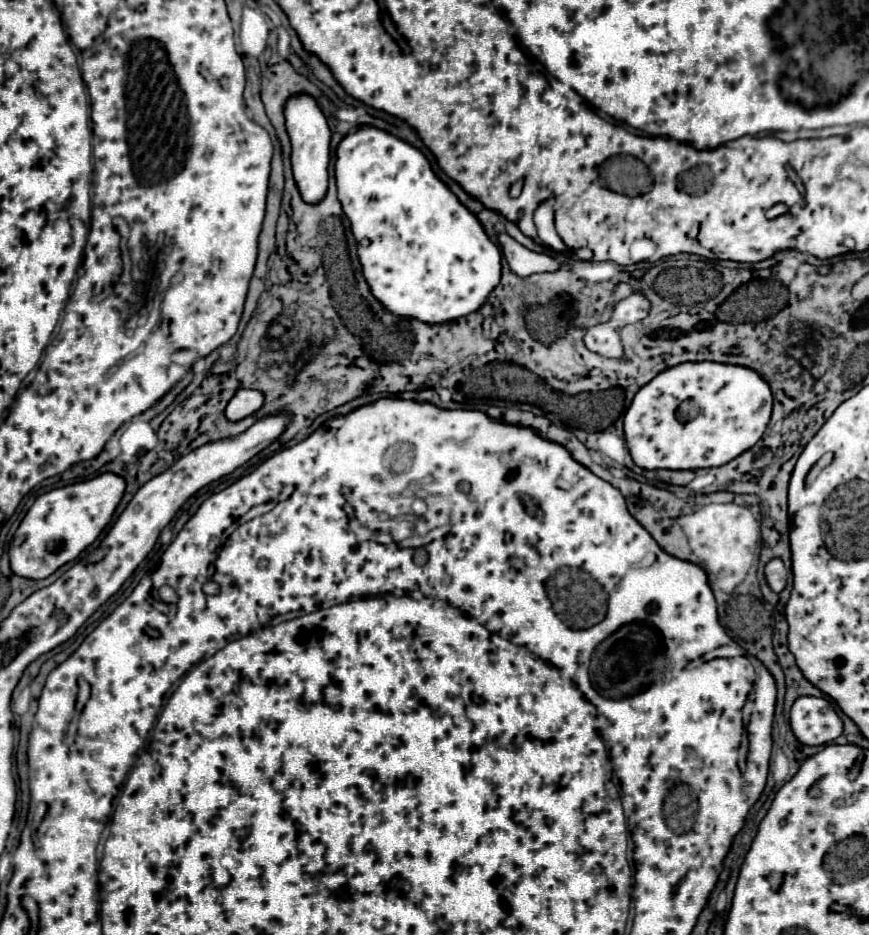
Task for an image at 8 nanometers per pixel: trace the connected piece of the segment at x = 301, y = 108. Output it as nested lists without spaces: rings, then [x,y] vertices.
[[[295,95],[285,105],[285,119],[287,119],[287,133],[291,137],[293,153],[291,153],[291,167],[297,189],[305,203],[315,205],[321,203],[327,195],[327,181],[329,181],[329,159],[331,159],[331,129],[327,125],[325,115],[321,113],[319,105],[309,95]]]

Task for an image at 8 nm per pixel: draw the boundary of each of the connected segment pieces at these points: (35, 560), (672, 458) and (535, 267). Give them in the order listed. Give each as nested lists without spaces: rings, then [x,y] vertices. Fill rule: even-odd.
[[[103,473],[95,479],[53,489],[31,505],[25,519],[17,527],[9,547],[11,571],[27,579],[45,579],[61,565],[73,561],[89,547],[111,521],[125,491],[125,481],[113,473]]]
[[[713,361],[701,363],[681,363],[673,369],[665,369],[653,381],[639,389],[631,407],[625,413],[625,441],[629,453],[641,469],[705,469],[705,467],[719,467],[729,463],[731,459],[739,457],[743,451],[751,449],[763,435],[769,417],[771,417],[771,389],[763,381],[759,373],[749,367],[739,365],[723,365]],[[685,399],[695,399],[699,405],[699,415],[687,423],[677,419],[677,409]]]
[[[499,233],[499,243],[503,247],[503,255],[505,255],[511,271],[519,277],[529,277],[529,275],[541,273],[541,271],[557,271],[563,265],[561,261],[557,261],[549,255],[525,249],[517,241],[513,241],[507,233]]]

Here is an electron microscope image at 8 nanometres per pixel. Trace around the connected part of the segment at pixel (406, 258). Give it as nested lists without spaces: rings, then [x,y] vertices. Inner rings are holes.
[[[359,127],[337,147],[335,179],[343,213],[357,241],[363,277],[387,313],[435,325],[457,321],[481,309],[489,293],[499,285],[501,251],[491,243],[479,219],[435,177],[419,149],[381,129]]]

